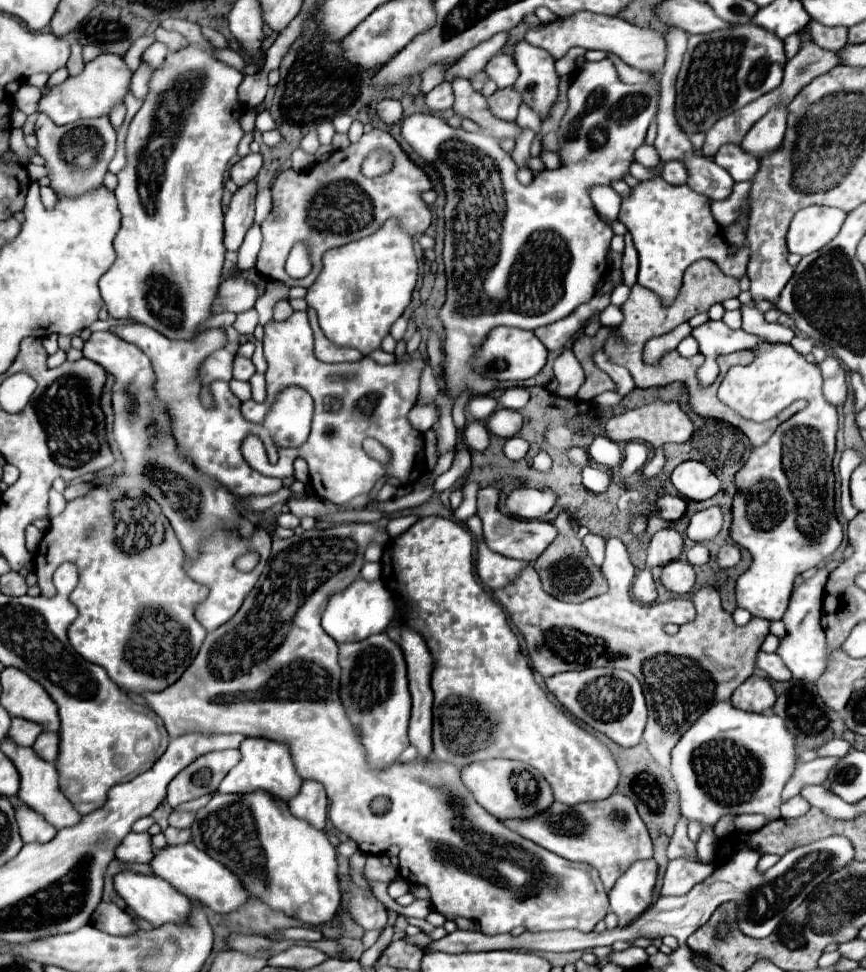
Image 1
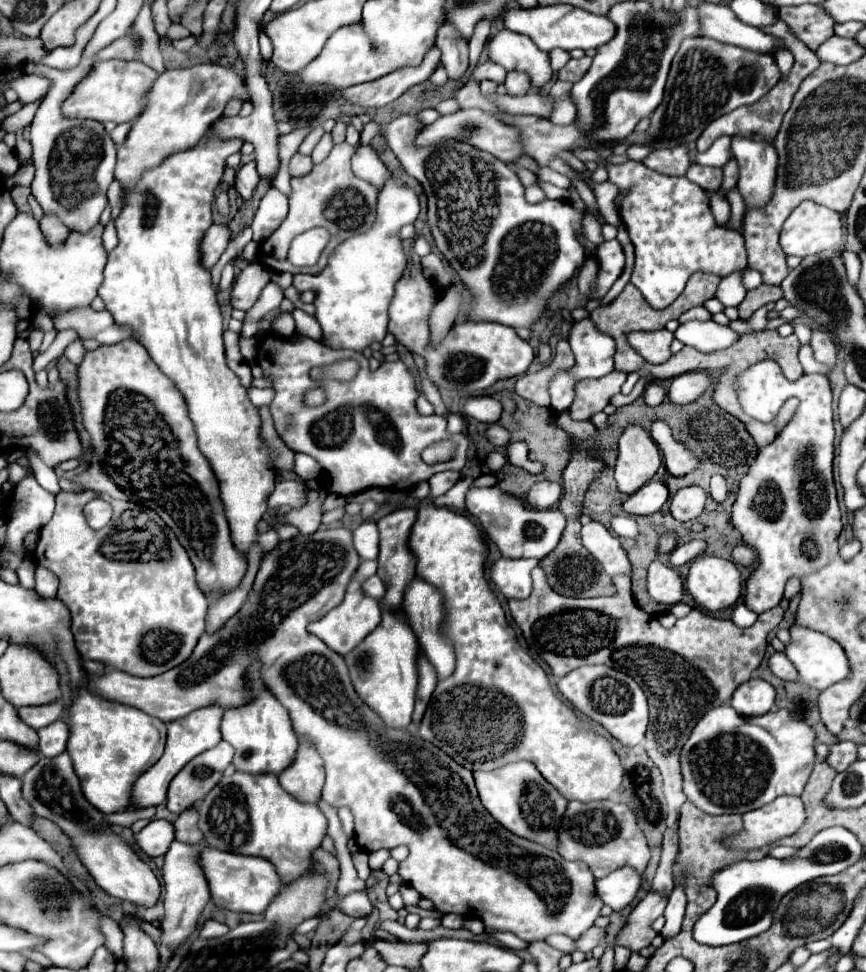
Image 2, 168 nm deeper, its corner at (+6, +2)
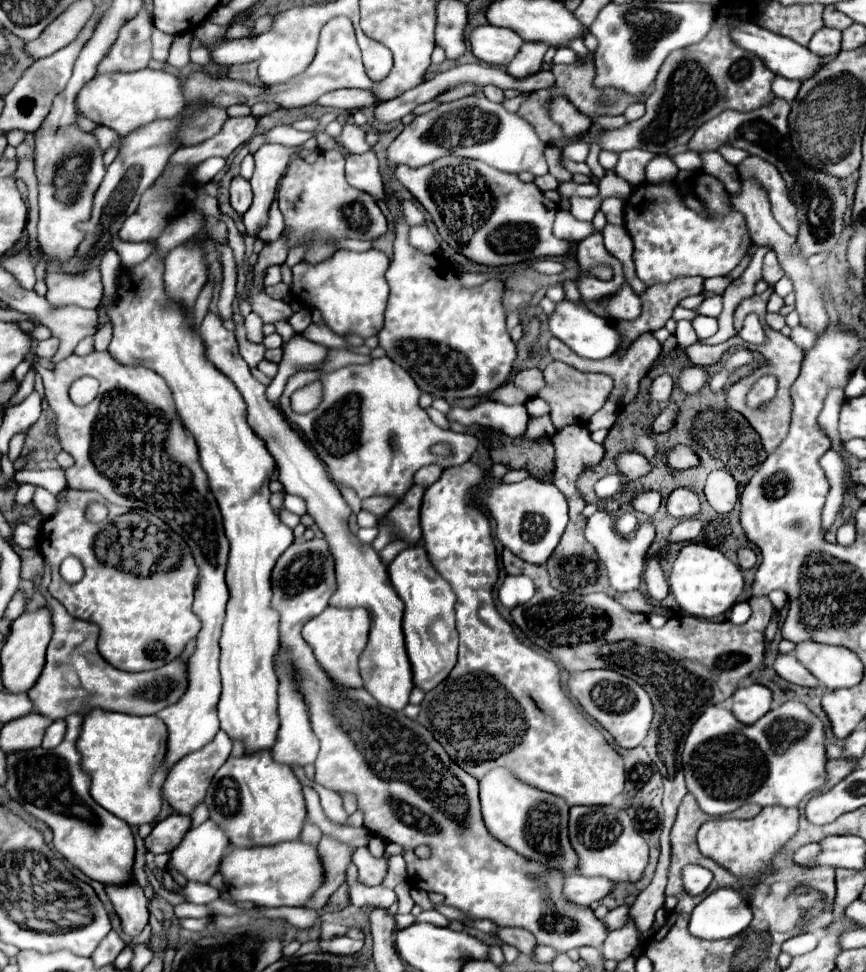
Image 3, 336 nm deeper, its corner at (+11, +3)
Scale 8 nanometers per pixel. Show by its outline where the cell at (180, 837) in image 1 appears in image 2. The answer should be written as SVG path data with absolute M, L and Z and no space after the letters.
M187 809L185 813L181 813L177 817L177 821L173 823L175 825L175 839L177 841L185 841L185 843L197 843L201 841L201 829L197 827L197 809Z

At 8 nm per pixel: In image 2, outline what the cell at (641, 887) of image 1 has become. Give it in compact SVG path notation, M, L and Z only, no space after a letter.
M621 867L611 875L595 881L597 897L613 911L621 911L629 905L641 885L641 875L631 867Z

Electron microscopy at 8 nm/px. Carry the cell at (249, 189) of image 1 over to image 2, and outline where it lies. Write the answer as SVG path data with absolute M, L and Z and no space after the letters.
M211 225L201 239L201 249L199 249L201 251L201 265L205 269L211 269L219 261L219 257L223 255L227 243L229 243L227 225Z

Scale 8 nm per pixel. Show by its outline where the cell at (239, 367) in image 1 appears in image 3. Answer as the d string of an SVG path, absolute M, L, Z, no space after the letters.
M208 311L200 324L200 334L206 342L208 358L212 360L212 364L218 370L222 370L226 376L230 376L230 380L242 392L248 404L250 426L268 444L268 450L278 462L278 472L280 472L280 482L284 484L284 492L304 498L308 504L308 514L316 520L320 530L326 534L326 540L332 548L332 556L336 560L336 580L338 580L338 590L332 596L330 604L348 606L348 608L362 606L362 608L368 608L372 616L370 638L364 652L360 654L360 676L364 680L364 688L372 694L372 698L380 706L386 706L394 712L402 712L404 706L408 704L408 696L414 684L412 684L412 666L408 664L408 656L404 648L404 634L400 628L404 604L396 596L396 590L388 580L386 566L382 564L380 556L372 550L372 546L362 544L354 534L348 532L348 516L352 514L350 506L340 496L336 484L330 480L324 464L320 462L314 450L308 446L300 433L284 420L282 412L266 400L264 396L266 386L252 378L248 364L238 352L236 336L222 326L220 316Z

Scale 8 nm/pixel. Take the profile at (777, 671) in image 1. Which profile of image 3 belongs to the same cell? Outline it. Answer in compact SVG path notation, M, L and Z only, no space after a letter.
M778 654L774 660L774 670L780 678L798 686L818 686L818 680L798 662L792 654Z

